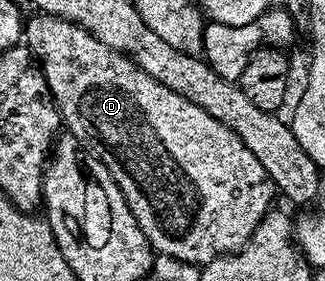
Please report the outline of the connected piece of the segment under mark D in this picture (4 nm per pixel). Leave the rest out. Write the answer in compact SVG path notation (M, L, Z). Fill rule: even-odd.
M50 16L35 17L39 18L26 23L25 42L32 55L41 63L41 69L47 81L49 97L59 109L62 125L84 146L82 149L86 153L91 154L101 164L105 164L109 176L113 176L117 188L121 188L127 201L127 207L133 212L141 232L145 232L148 242L151 243L152 251L168 254L185 262L206 264L213 261L214 258L220 258L223 254L233 254L242 248L253 236L257 224L261 224L267 211L272 209L271 197L276 197L277 194L275 183L265 172L265 168L261 168L261 160L257 160L257 156L253 156L253 152L249 152L249 148L245 148L245 144L241 144L239 137L229 128L225 128L225 124L221 124L221 120L213 120L213 116L209 116L209 112L205 112L205 108L197 108L197 104L185 100L185 96L165 88L165 84L153 80L153 76L145 73L127 55L119 54L113 48L101 44L101 40L97 40L88 30L78 26L77 23L64 22L62 18Z

